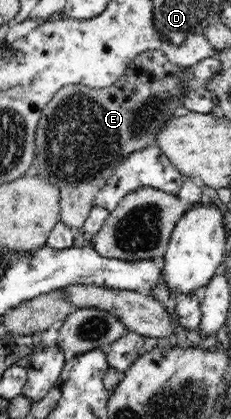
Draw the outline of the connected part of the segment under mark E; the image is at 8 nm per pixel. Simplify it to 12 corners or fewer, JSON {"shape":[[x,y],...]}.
{"shape":[[146,50],[42,111],[31,172],[76,232],[127,155],[189,113],[187,67]]}

